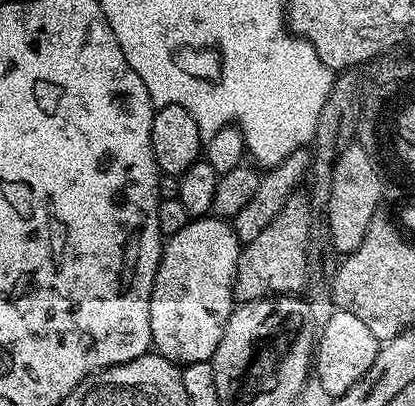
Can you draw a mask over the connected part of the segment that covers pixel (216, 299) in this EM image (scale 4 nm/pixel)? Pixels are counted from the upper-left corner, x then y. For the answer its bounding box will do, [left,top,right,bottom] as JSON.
[149,218,241,366]

